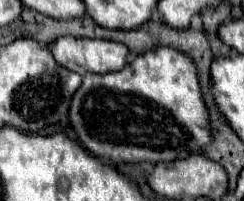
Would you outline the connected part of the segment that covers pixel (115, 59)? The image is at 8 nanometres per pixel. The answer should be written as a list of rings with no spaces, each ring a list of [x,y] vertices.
[[[61,36],[49,46],[55,62],[71,72],[115,72],[121,70],[127,62],[129,50],[111,40],[91,40],[91,38],[73,38]]]

